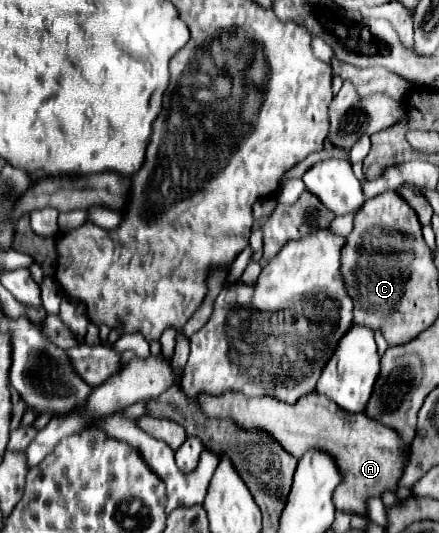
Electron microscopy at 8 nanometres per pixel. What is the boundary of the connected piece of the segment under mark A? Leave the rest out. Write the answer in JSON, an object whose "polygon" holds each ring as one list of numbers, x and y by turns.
{"polygon":[[317,391,303,395,297,403,285,403,273,395,263,395,249,399,243,393,221,393,207,395,201,393,195,397,201,411,207,417,227,417,233,419,243,429,255,429,269,433,287,453,295,459,301,459,309,449,319,449,333,453,333,459,341,473,341,483,333,491,333,501,339,511,365,515,365,499,379,497,383,491,397,489,397,477,405,463,405,445,397,433,383,423,367,417,365,413,349,413,337,403,329,401]]}

